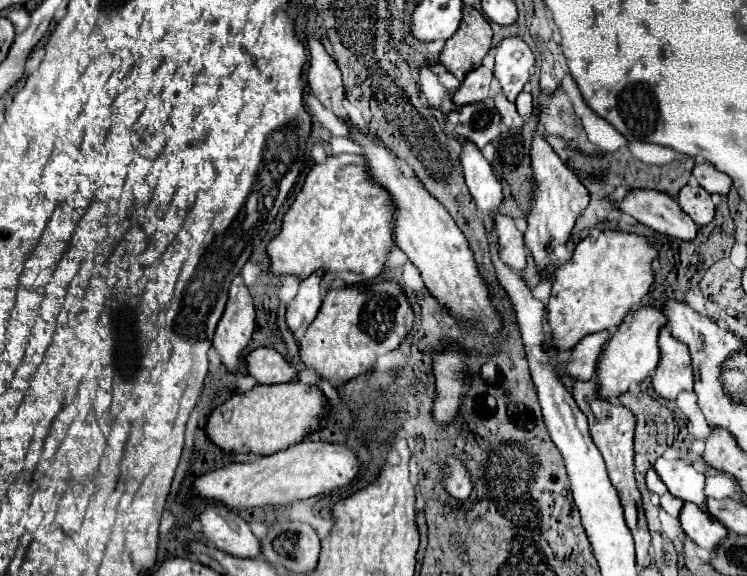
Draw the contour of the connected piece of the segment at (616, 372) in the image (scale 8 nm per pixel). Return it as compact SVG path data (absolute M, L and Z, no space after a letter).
M635 306L629 310L629 314L625 316L619 330L611 334L611 338L603 350L603 356L599 360L599 372L597 372L595 380L599 382L601 398L613 398L613 396L627 392L633 382L641 382L657 368L657 364L659 364L657 336L663 326L667 326L667 316L663 314L661 308Z

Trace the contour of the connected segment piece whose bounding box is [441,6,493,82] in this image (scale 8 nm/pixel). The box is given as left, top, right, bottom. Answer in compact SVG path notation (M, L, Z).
M465 6L461 28L447 40L441 52L441 64L463 82L467 72L481 66L491 48L491 40L493 32L485 16L477 8Z

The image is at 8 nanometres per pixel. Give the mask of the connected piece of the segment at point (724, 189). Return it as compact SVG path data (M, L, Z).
M707 162L697 164L697 166L693 168L693 176L695 176L697 184L699 184L701 188L705 188L709 194L721 194L721 196L725 196L725 194L729 192L729 188L731 188L729 176L717 172L717 170L715 170L711 164L707 164Z

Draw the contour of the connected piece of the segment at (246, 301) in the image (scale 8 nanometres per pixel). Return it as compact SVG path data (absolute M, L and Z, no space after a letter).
M237 276L229 290L227 308L217 324L213 346L227 368L227 372L237 372L239 354L251 342L255 330L255 306L243 284L243 278Z

